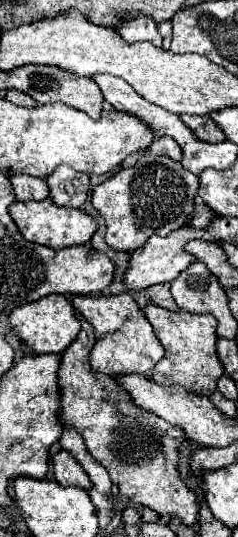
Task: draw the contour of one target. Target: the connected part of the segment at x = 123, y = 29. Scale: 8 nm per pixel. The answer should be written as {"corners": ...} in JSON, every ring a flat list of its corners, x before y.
{"corners":[[134,17,132,21,122,23,116,29,122,39,126,39,128,43,138,43,138,41,150,41,156,47,162,47,162,37,158,33,156,23,150,17]]}

